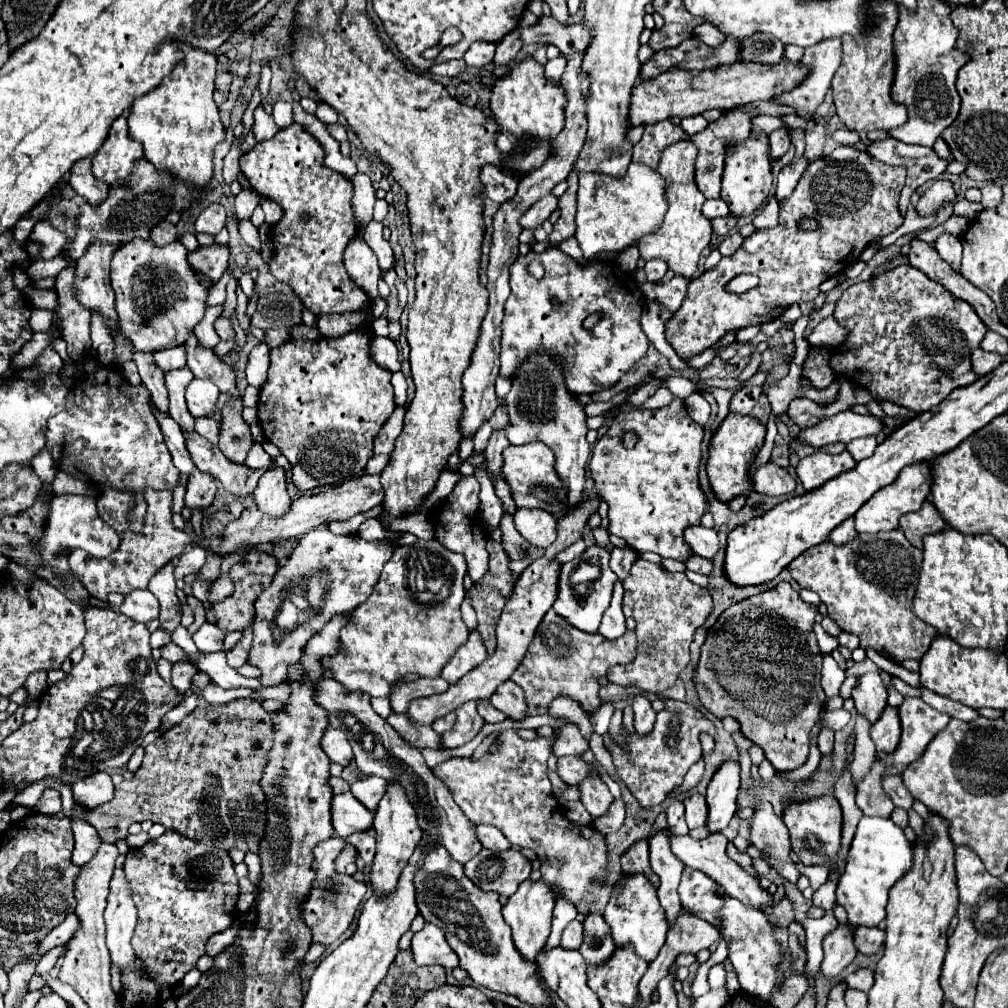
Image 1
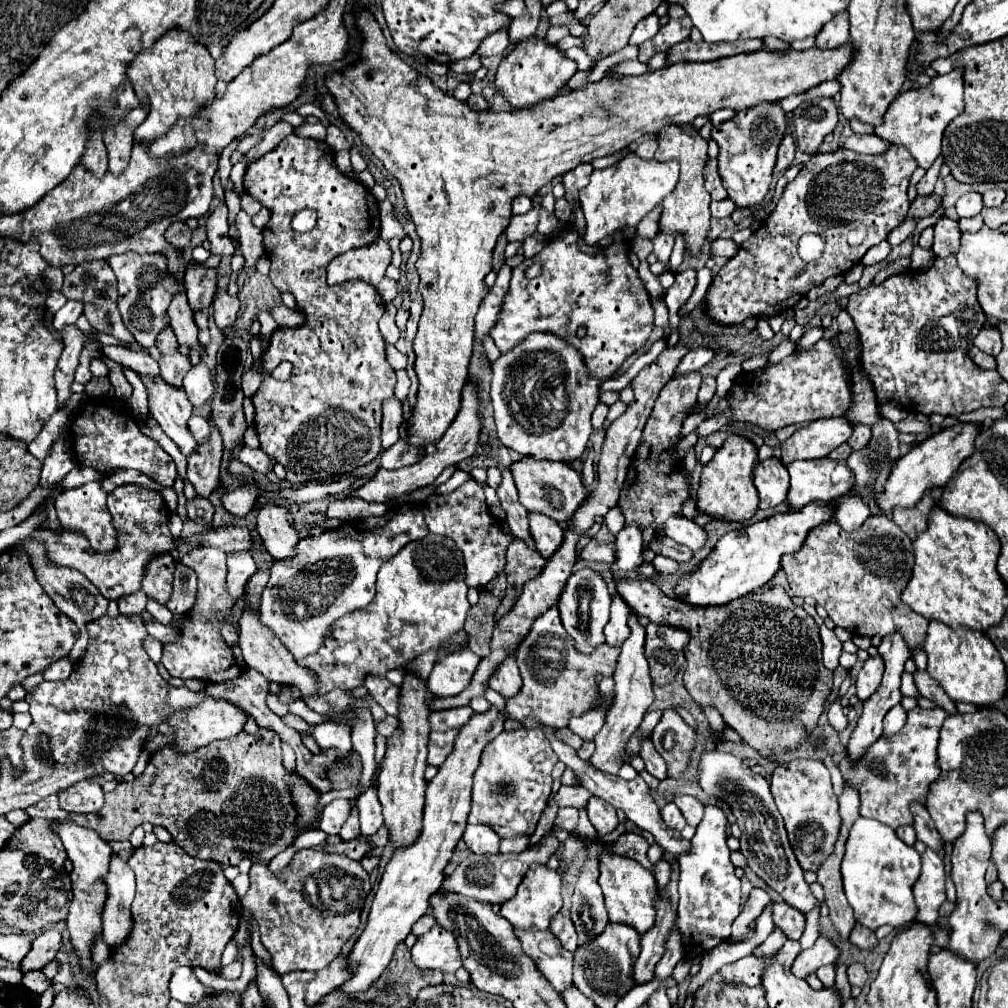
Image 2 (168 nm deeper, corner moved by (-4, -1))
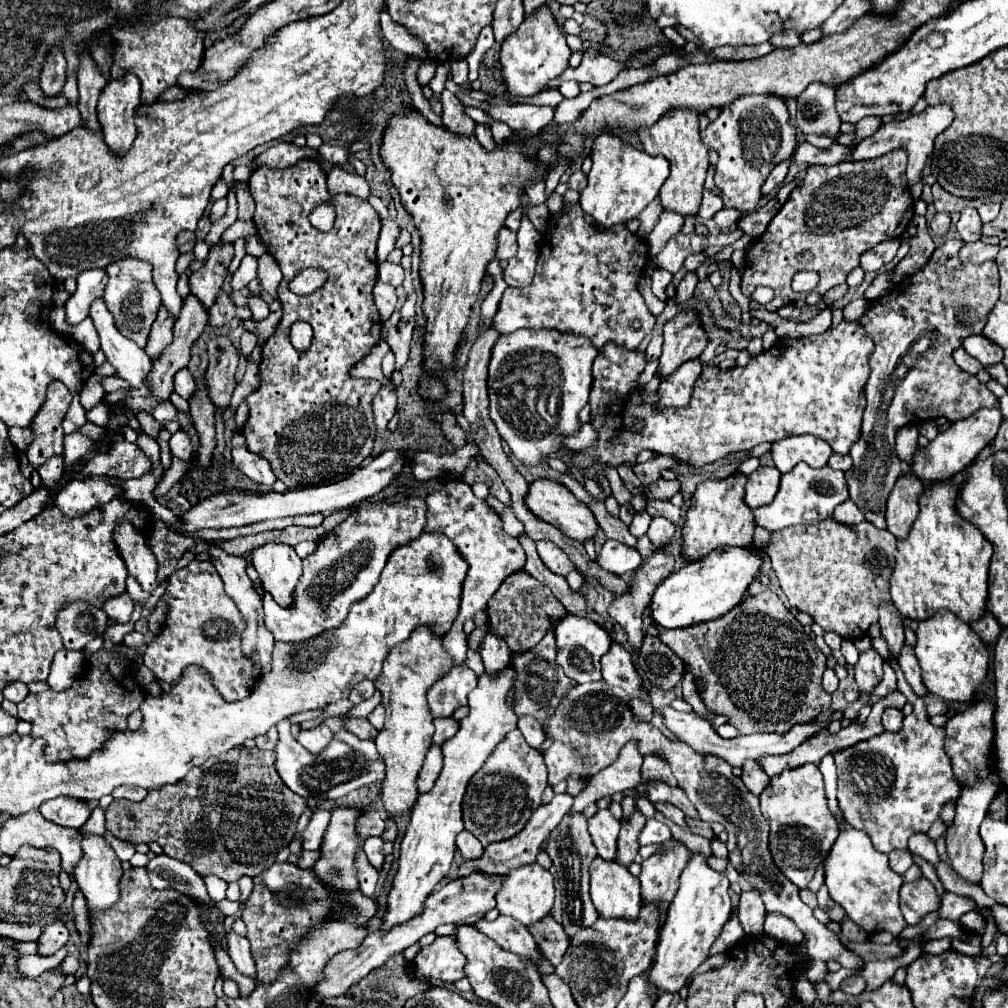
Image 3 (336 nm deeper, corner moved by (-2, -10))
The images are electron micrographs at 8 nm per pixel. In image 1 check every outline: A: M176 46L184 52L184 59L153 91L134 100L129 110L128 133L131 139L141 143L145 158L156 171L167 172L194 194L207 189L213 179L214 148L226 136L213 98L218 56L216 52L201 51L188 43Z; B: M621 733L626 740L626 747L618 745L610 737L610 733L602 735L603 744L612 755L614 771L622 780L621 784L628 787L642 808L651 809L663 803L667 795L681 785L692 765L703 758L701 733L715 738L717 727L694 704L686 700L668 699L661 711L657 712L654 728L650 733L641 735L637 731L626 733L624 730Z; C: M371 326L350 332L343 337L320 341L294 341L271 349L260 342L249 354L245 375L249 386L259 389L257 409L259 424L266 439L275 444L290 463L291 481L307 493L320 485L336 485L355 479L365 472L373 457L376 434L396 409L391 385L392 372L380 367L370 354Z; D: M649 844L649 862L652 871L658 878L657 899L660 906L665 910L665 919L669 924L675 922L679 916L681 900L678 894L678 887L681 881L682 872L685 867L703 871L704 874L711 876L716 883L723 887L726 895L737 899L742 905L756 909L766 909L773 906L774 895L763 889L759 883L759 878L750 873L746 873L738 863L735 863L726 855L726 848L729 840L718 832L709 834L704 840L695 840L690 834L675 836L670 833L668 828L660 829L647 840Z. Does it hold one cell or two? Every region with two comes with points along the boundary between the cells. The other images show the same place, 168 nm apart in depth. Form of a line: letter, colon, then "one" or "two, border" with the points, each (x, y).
A: one
B: one
C: two, border (270, 348), (266, 379), (261, 390)
D: two, border (671, 834), (668, 837), (671, 852), (685, 866)

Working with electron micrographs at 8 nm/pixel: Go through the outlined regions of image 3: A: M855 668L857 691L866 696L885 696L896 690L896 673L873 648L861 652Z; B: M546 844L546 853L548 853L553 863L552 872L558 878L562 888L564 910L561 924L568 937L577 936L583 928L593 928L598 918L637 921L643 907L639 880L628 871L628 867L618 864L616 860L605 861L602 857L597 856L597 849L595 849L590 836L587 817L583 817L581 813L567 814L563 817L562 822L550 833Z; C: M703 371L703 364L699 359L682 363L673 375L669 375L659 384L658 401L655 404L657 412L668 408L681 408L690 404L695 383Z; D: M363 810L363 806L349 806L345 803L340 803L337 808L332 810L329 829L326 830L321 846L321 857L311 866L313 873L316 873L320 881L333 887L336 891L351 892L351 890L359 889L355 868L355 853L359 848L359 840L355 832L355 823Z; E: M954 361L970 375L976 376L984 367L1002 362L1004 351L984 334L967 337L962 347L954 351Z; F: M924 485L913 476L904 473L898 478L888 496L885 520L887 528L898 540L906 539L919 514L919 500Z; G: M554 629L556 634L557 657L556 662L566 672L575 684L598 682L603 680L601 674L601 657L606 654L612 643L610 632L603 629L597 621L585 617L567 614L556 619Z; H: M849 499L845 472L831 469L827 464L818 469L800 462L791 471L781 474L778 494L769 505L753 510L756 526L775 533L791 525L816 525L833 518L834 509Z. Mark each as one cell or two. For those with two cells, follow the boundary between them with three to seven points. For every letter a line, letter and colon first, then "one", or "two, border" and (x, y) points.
A: two, border (885, 663), (882, 666), (881, 681), (869, 694)
B: two, border (597, 856), (588, 865), (588, 871), (589, 896), (599, 917)
C: one
D: one
E: two, border (961, 347), (973, 356), (983, 367)
F: one
G: one
H: one

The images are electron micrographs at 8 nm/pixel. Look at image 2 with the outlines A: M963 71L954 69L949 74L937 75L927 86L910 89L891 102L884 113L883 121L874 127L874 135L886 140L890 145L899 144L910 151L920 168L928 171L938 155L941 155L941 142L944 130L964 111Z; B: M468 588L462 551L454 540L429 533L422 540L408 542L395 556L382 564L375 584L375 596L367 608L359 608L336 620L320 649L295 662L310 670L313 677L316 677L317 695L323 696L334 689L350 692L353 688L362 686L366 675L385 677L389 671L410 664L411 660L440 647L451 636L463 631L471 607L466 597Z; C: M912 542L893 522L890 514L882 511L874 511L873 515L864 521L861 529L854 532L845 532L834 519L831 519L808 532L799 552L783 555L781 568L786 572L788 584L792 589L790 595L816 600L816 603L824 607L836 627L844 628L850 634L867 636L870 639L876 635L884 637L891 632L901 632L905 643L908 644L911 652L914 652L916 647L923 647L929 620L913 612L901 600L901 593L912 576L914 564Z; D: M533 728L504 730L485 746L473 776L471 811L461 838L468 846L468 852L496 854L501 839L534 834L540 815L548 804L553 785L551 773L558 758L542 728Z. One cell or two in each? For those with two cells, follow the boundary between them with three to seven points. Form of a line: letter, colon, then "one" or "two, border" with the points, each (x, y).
A: one
B: one
C: one
D: two, border (467, 824), (485, 824), (501, 838)

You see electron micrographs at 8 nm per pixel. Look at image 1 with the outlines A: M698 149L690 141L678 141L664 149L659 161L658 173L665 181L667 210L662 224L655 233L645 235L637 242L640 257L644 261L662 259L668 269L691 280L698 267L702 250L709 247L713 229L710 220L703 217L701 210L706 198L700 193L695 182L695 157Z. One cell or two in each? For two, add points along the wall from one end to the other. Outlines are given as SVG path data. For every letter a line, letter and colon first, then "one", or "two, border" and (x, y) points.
A: one

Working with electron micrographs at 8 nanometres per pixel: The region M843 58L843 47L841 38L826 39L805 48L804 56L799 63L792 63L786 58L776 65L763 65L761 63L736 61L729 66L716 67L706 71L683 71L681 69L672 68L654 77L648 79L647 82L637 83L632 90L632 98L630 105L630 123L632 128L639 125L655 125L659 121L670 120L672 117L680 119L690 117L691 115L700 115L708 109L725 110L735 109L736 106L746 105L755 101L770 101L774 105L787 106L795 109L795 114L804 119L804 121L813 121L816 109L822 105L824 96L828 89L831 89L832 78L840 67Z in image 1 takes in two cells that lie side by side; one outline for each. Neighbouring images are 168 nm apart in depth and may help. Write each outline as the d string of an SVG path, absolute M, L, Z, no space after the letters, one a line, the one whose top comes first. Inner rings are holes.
M841 38L835 39L826 39L817 43L817 45L811 45L808 48L805 48L804 56L802 60L799 61L799 64L802 67L805 67L807 74L805 74L804 80L793 87L792 91L781 93L769 101L774 103L774 105L787 106L795 109L795 114L804 119L804 121L813 121L816 109L822 105L824 101L824 96L828 89L831 89L832 78L840 67L843 58L843 47L841 45Z
M786 58L776 65L763 65L761 63L736 61L729 66L716 67L706 71L683 71L681 69L672 68L654 77L648 79L647 82L637 83L632 90L632 98L630 105L630 123L632 128L639 125L655 125L659 121L670 120L672 117L680 119L690 117L691 115L700 115L708 109L725 110L735 109L736 106L746 105L755 101L767 102L781 93L792 91L793 87L797 87L804 80L807 70L799 63L792 63Z

